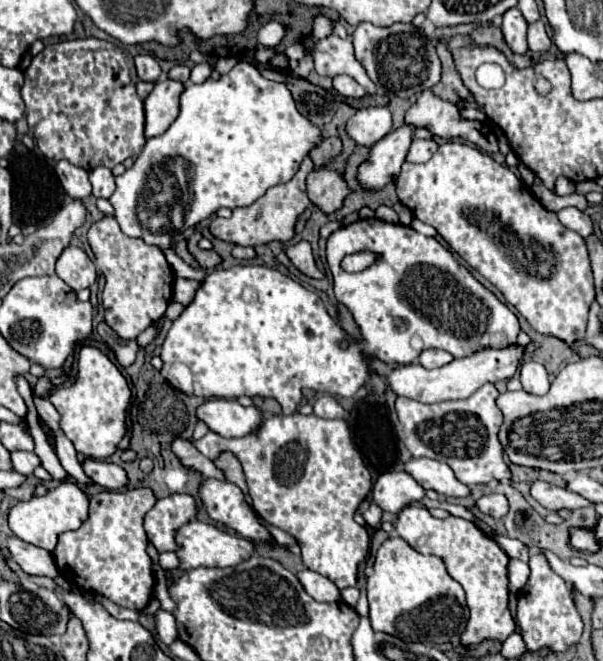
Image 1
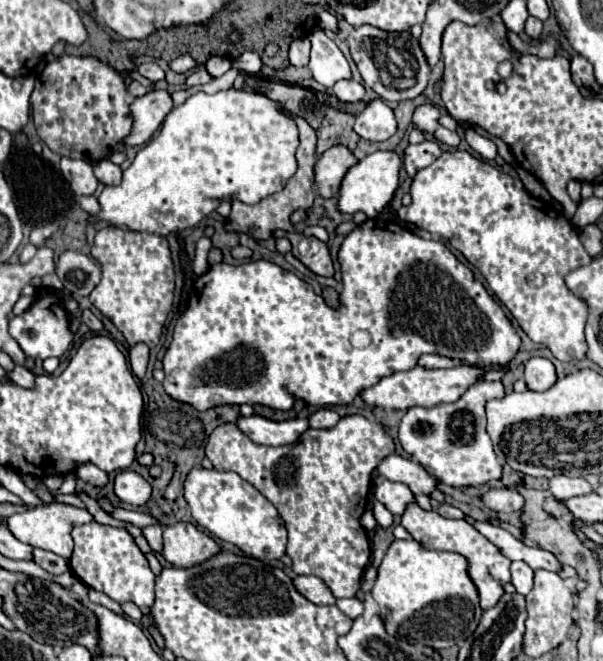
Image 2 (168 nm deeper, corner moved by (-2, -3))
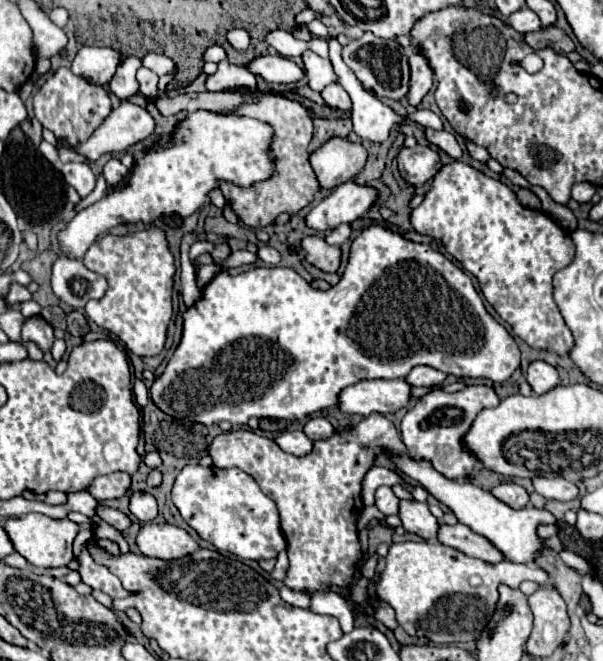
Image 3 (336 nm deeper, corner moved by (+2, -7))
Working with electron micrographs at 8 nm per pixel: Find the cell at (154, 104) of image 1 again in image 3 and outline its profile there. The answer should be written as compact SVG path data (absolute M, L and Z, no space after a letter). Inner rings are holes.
M120 102L120 106L110 112L110 116L94 130L86 142L70 146L68 142L60 140L58 146L82 154L90 162L96 162L106 152L126 152L128 146L146 140L152 132L154 118L148 114L148 110L132 102Z

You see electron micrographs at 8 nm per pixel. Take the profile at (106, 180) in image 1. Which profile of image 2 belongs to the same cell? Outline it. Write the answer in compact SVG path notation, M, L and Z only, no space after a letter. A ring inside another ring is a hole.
M100 160L94 164L94 176L104 186L118 186L122 180L122 170L110 160Z

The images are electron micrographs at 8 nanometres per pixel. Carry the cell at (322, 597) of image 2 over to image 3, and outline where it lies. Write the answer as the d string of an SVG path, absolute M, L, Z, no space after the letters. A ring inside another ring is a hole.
M280 586L280 598L290 604L290 606L296 606L296 608L308 608L308 594L306 592L292 592L290 588L284 588Z

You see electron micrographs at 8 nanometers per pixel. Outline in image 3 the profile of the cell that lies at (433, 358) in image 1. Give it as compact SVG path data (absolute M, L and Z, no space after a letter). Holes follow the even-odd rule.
M416 366L410 370L410 374L404 378L410 386L436 386L442 384L442 380L446 378L444 372L430 368L430 366Z

